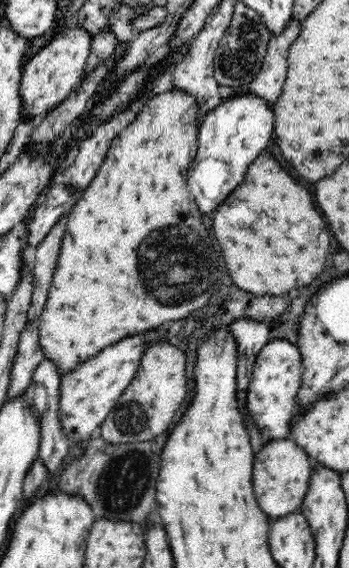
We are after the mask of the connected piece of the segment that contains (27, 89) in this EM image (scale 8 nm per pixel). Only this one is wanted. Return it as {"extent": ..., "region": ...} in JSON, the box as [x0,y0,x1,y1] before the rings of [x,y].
{"extent":[20,25,92,122],"region":[[[59,25],[55,28],[53,39],[37,53],[27,57],[20,83],[21,116],[24,119],[38,122],[73,95],[72,92],[84,77],[92,39],[91,34],[78,25],[73,28]]]}

